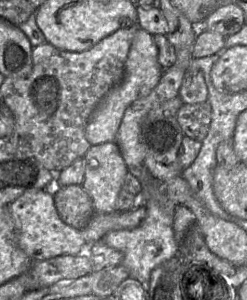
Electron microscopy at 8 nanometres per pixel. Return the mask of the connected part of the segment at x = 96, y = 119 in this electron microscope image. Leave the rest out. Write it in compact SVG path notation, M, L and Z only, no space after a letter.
M138 27L125 63L122 80L115 85L100 101L91 114L86 127L85 136L91 145L114 142L126 109L136 100L146 96L158 84L164 68L158 61L158 47L153 35Z

